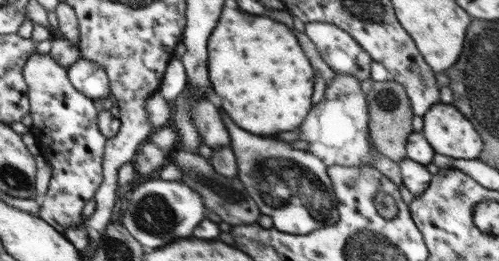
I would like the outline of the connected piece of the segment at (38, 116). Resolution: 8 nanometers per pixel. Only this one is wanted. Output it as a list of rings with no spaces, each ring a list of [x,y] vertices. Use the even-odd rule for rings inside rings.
[[[35,53],[31,55],[30,62],[26,65],[25,75],[30,86],[30,116],[33,119],[30,133],[34,135],[39,145],[40,155],[53,168],[47,193],[39,201],[39,215],[63,233],[70,227],[84,223],[81,217],[83,217],[85,202],[94,199],[95,192],[103,183],[102,162],[106,142],[109,139],[97,127],[97,109],[93,107],[93,101],[74,88],[74,84],[70,82],[69,69],[63,68],[49,54]]]

